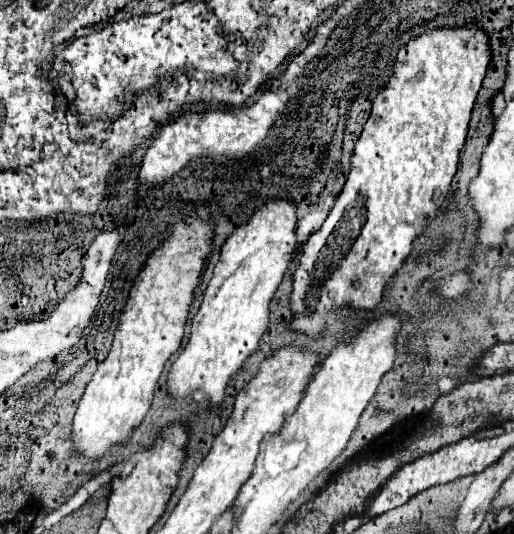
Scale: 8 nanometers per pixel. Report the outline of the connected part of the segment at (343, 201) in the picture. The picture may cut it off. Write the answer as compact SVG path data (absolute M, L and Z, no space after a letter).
M466 23L462 27L428 29L428 31L424 31L416 39L410 39L406 45L402 45L398 49L398 55L396 55L396 61L394 61L394 75L392 75L392 79L376 95L370 97L370 101L372 101L370 117L364 123L364 129L362 129L362 133L360 133L360 137L358 137L358 141L354 145L354 151L352 151L352 157L350 157L350 173L348 173L348 179L344 183L344 189L338 195L338 199L336 199L336 203L334 203L328 219L324 221L322 229L316 231L316 233L312 233L308 237L308 241L302 243L302 247L300 247L302 257L300 257L300 265L296 269L296 275L294 275L294 291L292 291L292 297L290 297L290 309L294 313L294 323L292 323L294 329L304 331L308 337L320 337L322 331L324 331L326 315L330 311L340 309L344 305L348 305L350 309L366 309L366 311L372 311L380 303L382 293L384 293L388 281L394 277L394 273L402 267L402 261L412 251L412 241L418 235L424 233L426 221L432 219L432 217L436 217L440 213L440 205L446 199L448 189L450 189L450 183L452 183L452 177L456 175L456 169L458 169L460 149L462 149L464 139L466 139L466 133L468 133L470 111L472 111L472 105L476 101L476 95L478 95L478 89L480 89L482 79L486 75L486 69L488 69L490 59L492 59L492 51L490 51L488 35L476 23Z

